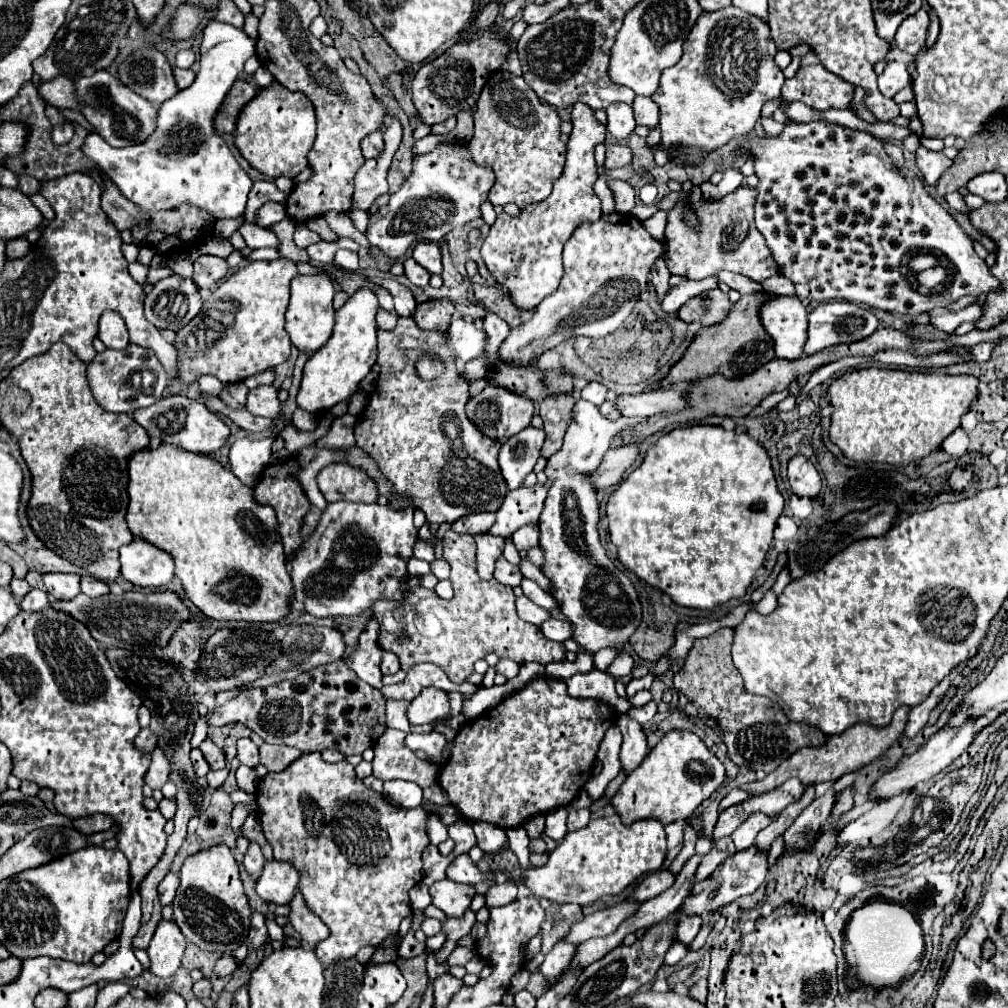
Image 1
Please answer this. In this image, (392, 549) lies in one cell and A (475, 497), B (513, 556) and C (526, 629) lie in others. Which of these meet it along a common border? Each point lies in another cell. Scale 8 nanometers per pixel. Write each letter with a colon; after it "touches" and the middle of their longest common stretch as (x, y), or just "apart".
A: touches (399, 509)
B: apart
C: touches (393, 599)

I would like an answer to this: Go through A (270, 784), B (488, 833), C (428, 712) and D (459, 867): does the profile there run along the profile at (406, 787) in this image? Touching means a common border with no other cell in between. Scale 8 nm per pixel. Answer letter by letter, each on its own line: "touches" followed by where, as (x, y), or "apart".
A: touches (399, 805)
B: apart
C: apart
D: apart

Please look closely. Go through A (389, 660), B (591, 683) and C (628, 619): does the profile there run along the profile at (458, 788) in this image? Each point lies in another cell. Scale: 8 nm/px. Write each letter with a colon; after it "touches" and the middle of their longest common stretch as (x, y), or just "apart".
A: apart
B: touches (589, 697)
C: touches (554, 677)

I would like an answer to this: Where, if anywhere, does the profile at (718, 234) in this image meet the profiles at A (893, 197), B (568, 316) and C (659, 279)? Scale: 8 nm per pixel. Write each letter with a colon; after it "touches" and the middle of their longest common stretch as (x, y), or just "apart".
A: touches (761, 233)
B: touches (664, 247)
C: touches (665, 265)

